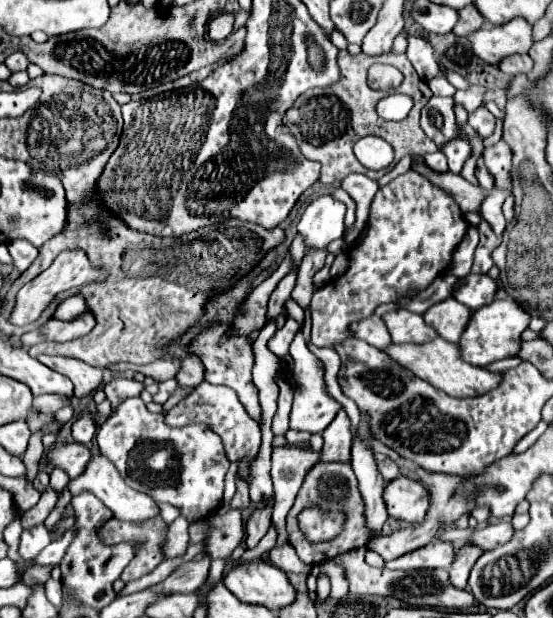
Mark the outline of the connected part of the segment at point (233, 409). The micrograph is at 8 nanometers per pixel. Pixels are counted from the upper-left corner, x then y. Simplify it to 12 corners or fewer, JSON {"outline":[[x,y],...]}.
{"outline":[[201,383],[167,425],[207,423],[249,483],[259,423],[231,387]]}

